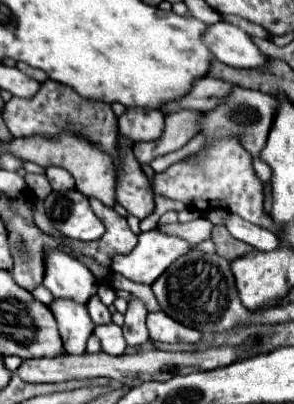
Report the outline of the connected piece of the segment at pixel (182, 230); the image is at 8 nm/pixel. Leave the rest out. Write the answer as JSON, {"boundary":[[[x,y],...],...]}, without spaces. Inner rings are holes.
{"boundary":[[[195,219],[189,223],[173,223],[173,225],[159,225],[157,231],[165,233],[165,235],[175,235],[185,239],[187,243],[191,243],[193,247],[199,245],[201,241],[211,237],[211,227],[213,223],[209,219]]]}

